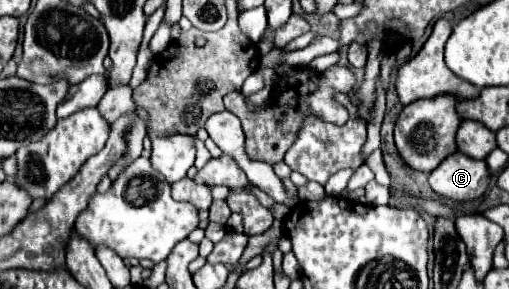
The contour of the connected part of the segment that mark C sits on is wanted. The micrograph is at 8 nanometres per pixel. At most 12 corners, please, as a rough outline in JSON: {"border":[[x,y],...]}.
{"border":[[460,151],[432,173],[430,187],[454,201],[486,193],[486,161]]}

